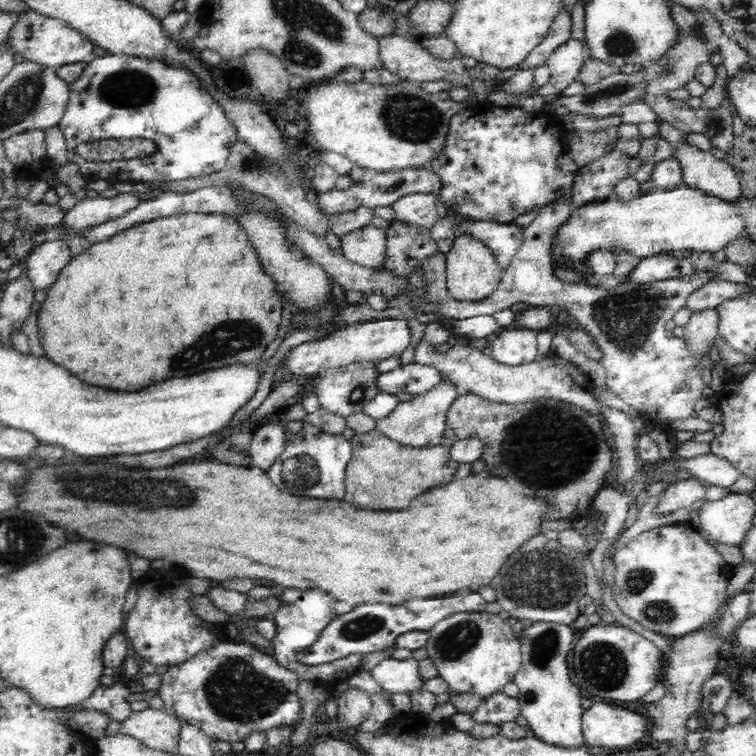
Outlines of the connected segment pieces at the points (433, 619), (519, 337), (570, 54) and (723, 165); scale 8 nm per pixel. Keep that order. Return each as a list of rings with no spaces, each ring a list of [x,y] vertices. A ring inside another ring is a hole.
[[[460,590],[456,594],[431,599],[414,597],[402,604],[360,603],[352,611],[337,615],[312,646],[298,652],[298,662],[308,666],[325,665],[329,662],[369,652],[383,651],[394,646],[400,636],[408,632],[429,632],[438,622],[461,612],[484,612],[487,602],[479,592]]]
[[[530,329],[500,330],[496,338],[490,339],[491,357],[506,366],[520,366],[532,362],[538,354],[536,336],[538,332]]]
[[[574,38],[558,46],[547,60],[552,74],[550,83],[540,87],[538,94],[546,101],[552,100],[555,94],[562,94],[571,83],[578,80],[578,72],[587,56],[586,45]]]
[[[684,133],[680,138],[681,144],[675,155],[683,170],[683,184],[735,203],[742,195],[742,191],[734,168],[724,159],[717,160],[709,152],[688,145],[686,135],[687,133]]]

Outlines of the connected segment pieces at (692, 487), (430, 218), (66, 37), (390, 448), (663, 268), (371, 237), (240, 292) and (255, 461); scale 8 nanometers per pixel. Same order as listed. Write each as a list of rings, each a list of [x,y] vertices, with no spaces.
[[[689,476],[671,484],[662,496],[660,503],[653,509],[657,516],[666,516],[680,509],[689,511],[706,499],[706,486],[696,477]]]
[[[406,194],[392,208],[395,219],[408,224],[430,228],[438,220],[436,194]]]
[[[29,7],[13,25],[8,40],[11,42],[11,50],[19,60],[31,61],[51,69],[76,62],[89,62],[97,48],[86,36],[69,28],[62,20],[44,17]]]
[[[377,428],[358,432],[352,439],[352,458],[345,472],[344,500],[360,508],[372,510],[400,510],[408,508],[412,500],[434,486],[448,484],[458,463],[450,458],[447,444],[413,447],[390,440]]]
[[[666,253],[652,255],[643,259],[631,270],[629,280],[646,284],[658,280],[668,280],[692,274],[696,267],[689,258],[677,258]]]
[[[373,224],[357,228],[340,239],[339,251],[354,264],[382,269],[386,258],[387,229]]]
[[[187,212],[178,216],[156,218],[144,224],[136,224],[112,235],[106,240],[91,244],[80,254],[71,258],[71,261],[60,271],[55,283],[47,290],[47,300],[41,304],[37,313],[37,330],[39,343],[46,352],[46,356],[76,374],[80,380],[92,386],[112,386],[110,390],[134,392],[142,390],[154,382],[162,382],[168,378],[200,374],[212,368],[224,368],[228,364],[250,364],[262,356],[262,352],[276,340],[278,325],[282,320],[282,303],[277,295],[277,288],[272,278],[264,274],[264,267],[260,267],[260,257],[256,256],[256,248],[248,242],[248,235],[241,230],[236,219],[224,213]]]
[[[280,421],[263,422],[255,430],[249,446],[251,466],[268,470],[285,448],[285,433],[288,430]]]

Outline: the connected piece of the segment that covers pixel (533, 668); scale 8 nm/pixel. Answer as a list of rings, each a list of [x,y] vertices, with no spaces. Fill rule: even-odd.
[[[534,622],[524,628],[519,636],[521,666],[513,678],[519,688],[517,699],[521,704],[520,715],[530,724],[530,730],[544,742],[554,747],[586,747],[581,716],[580,687],[572,683],[568,652],[575,644],[576,632],[571,626],[548,622]]]

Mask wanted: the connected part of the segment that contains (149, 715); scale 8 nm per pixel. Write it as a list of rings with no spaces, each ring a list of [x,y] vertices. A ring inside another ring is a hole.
[[[133,710],[130,716],[121,722],[120,734],[136,738],[140,743],[162,752],[176,752],[179,747],[180,723],[174,715],[164,710]]]

